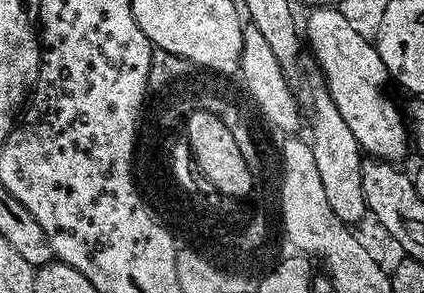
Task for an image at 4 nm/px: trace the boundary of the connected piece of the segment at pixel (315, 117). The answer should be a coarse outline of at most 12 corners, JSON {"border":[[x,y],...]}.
{"border":[[326,86],[311,99],[313,161],[329,209],[368,214],[357,137]]}

